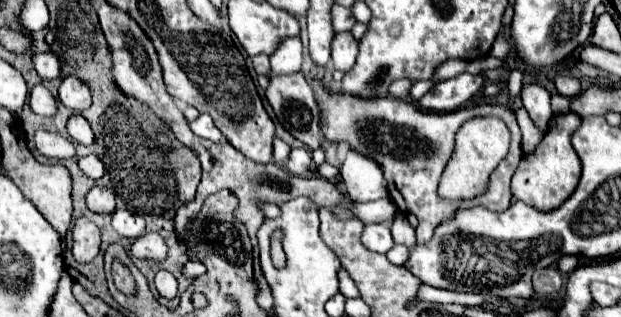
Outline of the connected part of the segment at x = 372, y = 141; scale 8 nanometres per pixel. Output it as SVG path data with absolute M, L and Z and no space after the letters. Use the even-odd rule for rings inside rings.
M318 80L312 82L312 88L314 88L314 94L316 94L316 100L320 104L320 110L322 110L322 116L324 116L324 122L322 122L322 134L326 140L330 142L342 142L346 140L356 152L360 154L366 154L370 158L374 158L382 170L384 170L384 176L388 180L388 192L390 192L390 198L392 202L396 204L396 208L400 212L406 212L406 214L414 214L418 218L418 228L416 228L416 244L426 244L430 242L430 236L434 236L434 230L436 226L440 226L442 222L454 218L454 212L456 210L462 210L462 208L474 208L474 206L484 206L488 210L494 210L494 212L504 212L508 206L510 206L510 198L512 198L512 192L510 192L510 178L514 174L514 170L518 168L520 160L522 160L522 148L520 148L520 128L518 128L518 122L516 122L516 116L512 110L508 110L506 106L502 104L496 104L496 102L484 102L484 104L474 104L472 108L460 108L460 110L454 110L454 112L422 112L418 110L416 106L412 106L410 102L406 100L396 100L396 98L372 98L372 100L364 100L364 98L358 98L358 96L352 96L350 94L342 94L342 92L332 92L330 88L322 86ZM488 114L504 114L504 124L510 128L512 132L512 144L510 144L510 152L508 156L496 166L496 170L492 172L490 176L490 188L486 194L474 198L474 200L468 200L468 202L458 202L462 204L460 208L454 206L454 202L448 202L448 200L442 200L438 198L436 194L436 188L438 188L438 180L442 176L442 170L446 166L446 162L450 160L450 154L454 150L454 136L458 132L458 128L470 120L470 118L476 118L476 116L488 116Z

